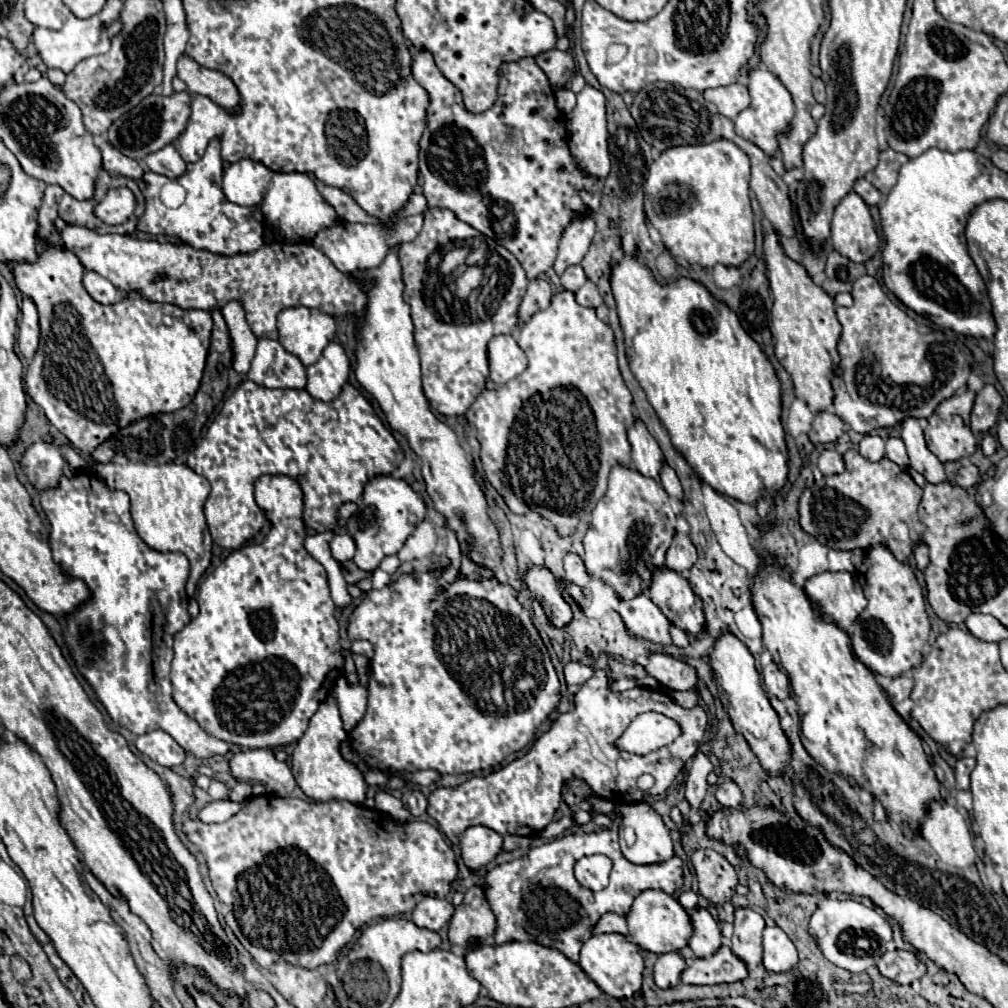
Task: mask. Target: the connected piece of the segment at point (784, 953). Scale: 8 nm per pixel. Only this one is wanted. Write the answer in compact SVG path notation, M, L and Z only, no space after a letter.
M768 926L764 930L764 968L770 972L788 972L796 962L798 954L794 942L778 926Z

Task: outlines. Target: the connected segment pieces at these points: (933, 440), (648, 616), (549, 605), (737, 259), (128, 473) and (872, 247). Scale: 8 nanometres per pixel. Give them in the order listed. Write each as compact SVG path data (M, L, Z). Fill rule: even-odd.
M966 390L958 396L952 396L950 400L944 400L936 410L934 416L928 418L928 426L924 430L928 450L940 460L940 462L956 462L960 458L970 458L976 452L976 438L970 430L970 410L974 402L974 392Z
M636 596L634 600L622 600L618 614L624 620L626 630L642 640L670 646L670 622L662 610L646 596Z
M538 568L528 570L526 586L536 596L536 600L542 604L548 620L556 628L564 628L564 626L570 624L572 610L566 604L566 600L562 598L558 582L556 582L556 578L552 576L550 570L538 570Z
M718 138L710 144L696 146L672 146L660 154L648 168L646 178L646 216L650 224L660 232L662 242L674 254L684 256L690 264L712 268L714 264L740 266L754 252L754 214L750 206L750 160L730 140Z
M96 464L94 470L110 490L124 490L130 496L130 512L140 538L158 552L182 552L190 560L190 582L196 584L212 560L212 538L204 518L204 502L210 484L188 466L164 464Z
M850 192L834 210L832 218L832 246L836 252L856 264L864 264L880 250L874 220L864 200Z

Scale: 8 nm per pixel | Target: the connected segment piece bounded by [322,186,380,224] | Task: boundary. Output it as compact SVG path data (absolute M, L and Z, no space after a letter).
M326 186L326 188L322 190L322 196L324 196L324 200L338 212L338 216L340 216L342 220L346 220L346 222L360 222L360 224L376 224L376 222L380 222L378 218L374 218L374 216L370 216L368 212L364 212L364 210L356 204L356 200L354 200L350 194L346 194L344 190L340 190L340 188Z

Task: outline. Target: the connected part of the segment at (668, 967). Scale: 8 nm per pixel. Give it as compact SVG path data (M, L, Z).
M678 952L660 954L654 964L654 982L658 988L674 988L680 984L680 974L684 972L686 962Z

